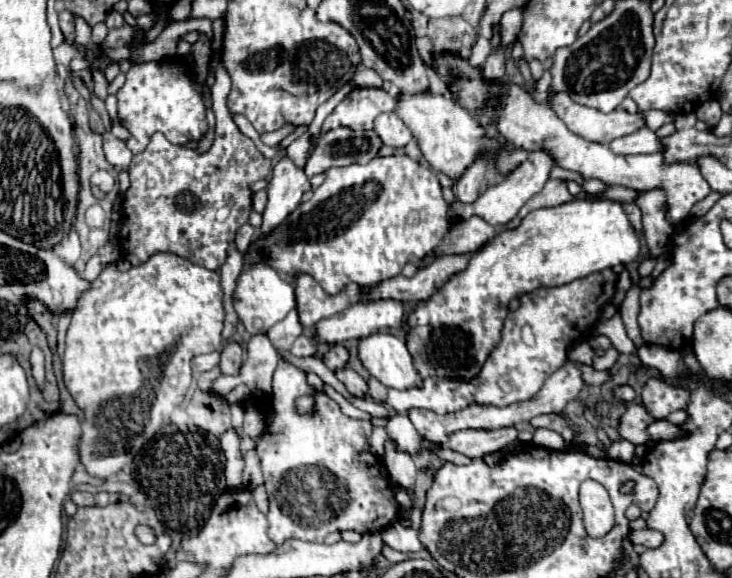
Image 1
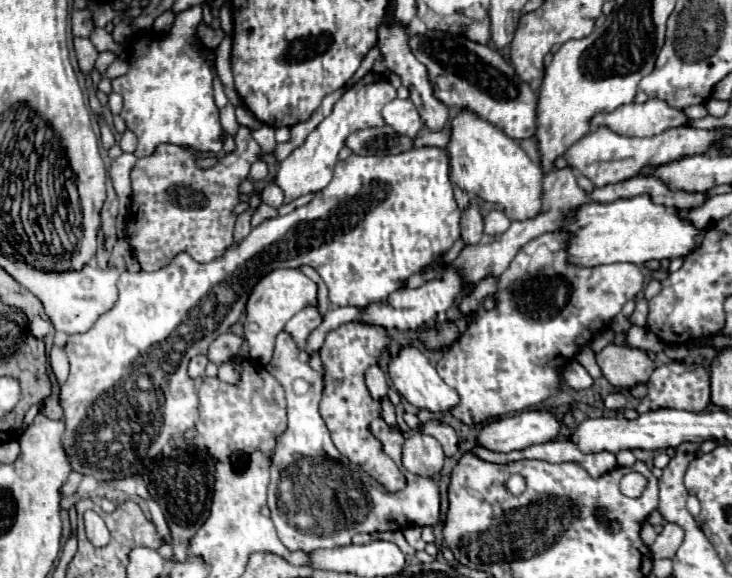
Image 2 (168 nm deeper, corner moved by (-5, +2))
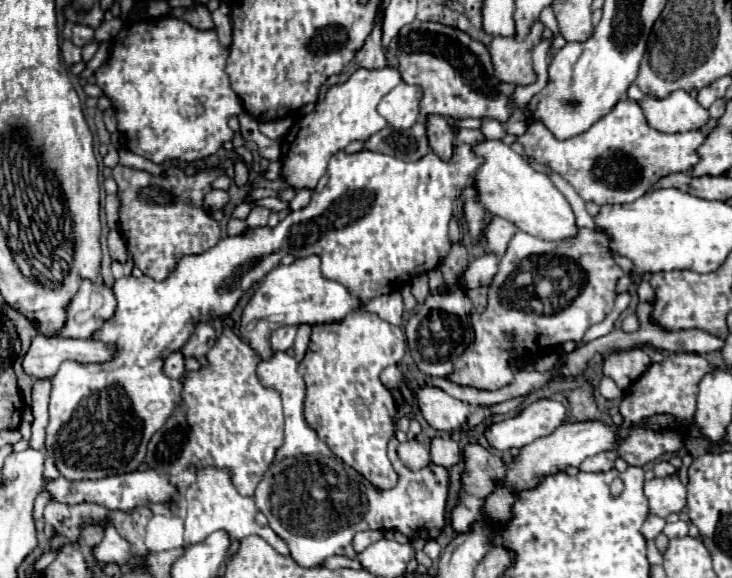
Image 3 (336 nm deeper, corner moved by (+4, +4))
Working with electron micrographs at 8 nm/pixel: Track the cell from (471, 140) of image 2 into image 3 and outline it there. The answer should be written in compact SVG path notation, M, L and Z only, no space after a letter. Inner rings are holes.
M487 140L475 146L479 156L485 156L485 164L475 172L475 186L479 200L493 214L513 222L519 230L549 242L559 242L577 236L579 226L567 198L553 186L547 174L533 170L523 156L501 140Z

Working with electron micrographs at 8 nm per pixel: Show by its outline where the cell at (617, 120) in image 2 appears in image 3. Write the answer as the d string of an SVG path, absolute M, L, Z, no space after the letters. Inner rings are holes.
M685 90L669 94L665 100L645 96L641 108L649 124L659 132L689 132L707 124L709 112Z

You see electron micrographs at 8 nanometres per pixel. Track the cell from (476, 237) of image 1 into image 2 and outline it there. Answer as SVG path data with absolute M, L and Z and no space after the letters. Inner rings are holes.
M492 210L486 218L484 218L484 232L486 234L502 234L506 232L510 226L510 220L506 218L504 212L500 210Z

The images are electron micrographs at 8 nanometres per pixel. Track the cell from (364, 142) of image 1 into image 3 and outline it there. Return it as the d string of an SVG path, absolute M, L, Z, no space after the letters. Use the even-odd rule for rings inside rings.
M417 122L413 128L409 128L405 132L387 126L369 138L365 142L365 148L373 150L373 152L389 154L389 156L405 160L405 162L421 160L421 156L427 156L431 152L423 122Z

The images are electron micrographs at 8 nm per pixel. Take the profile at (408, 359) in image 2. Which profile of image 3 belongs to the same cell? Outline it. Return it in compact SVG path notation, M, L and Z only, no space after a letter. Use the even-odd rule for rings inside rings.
M421 386L413 390L423 418L439 432L457 432L469 420L469 406L439 388Z

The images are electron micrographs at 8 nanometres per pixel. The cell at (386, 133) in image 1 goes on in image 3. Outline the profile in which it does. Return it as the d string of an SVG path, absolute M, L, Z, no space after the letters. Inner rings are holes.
M401 82L393 88L377 106L379 114L389 122L393 128L411 128L419 120L419 102L421 102L421 88L415 84Z

